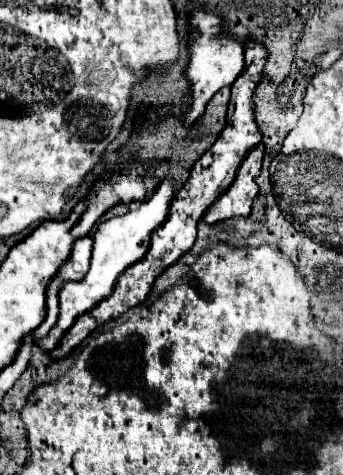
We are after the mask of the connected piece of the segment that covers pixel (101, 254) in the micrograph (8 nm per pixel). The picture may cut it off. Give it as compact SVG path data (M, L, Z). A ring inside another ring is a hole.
M166 176L160 186L156 188L154 196L150 200L146 200L144 204L140 204L140 208L126 212L124 216L118 218L110 218L106 222L102 222L96 230L94 238L94 248L92 248L92 262L90 262L90 270L86 274L84 280L80 282L68 282L62 290L60 290L60 316L56 326L52 328L52 332L38 340L36 344L40 344L44 350L54 350L60 344L60 338L64 336L64 332L72 326L72 322L76 322L76 318L88 310L92 310L92 306L96 306L100 300L108 298L108 294L112 294L114 282L118 280L118 276L132 266L136 260L142 260L144 254L148 252L150 246L150 238L152 232L162 226L162 222L168 218L168 210L174 198L174 180L172 176Z

